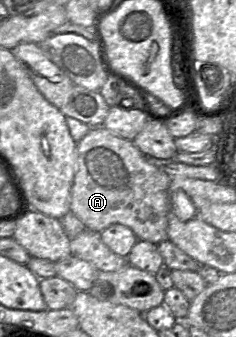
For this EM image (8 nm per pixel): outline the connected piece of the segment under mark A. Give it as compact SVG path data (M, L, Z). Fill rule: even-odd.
M102 127L91 128L76 145L78 170L71 188L70 211L87 230L101 233L112 224L130 228L138 240L158 245L168 240L171 177L149 164L133 141Z

